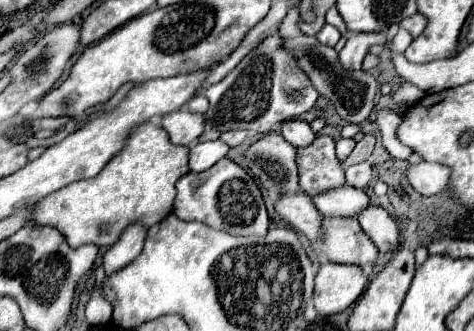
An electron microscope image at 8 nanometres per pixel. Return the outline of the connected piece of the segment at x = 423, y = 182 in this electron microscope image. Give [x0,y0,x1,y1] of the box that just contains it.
[407,162,449,194]

